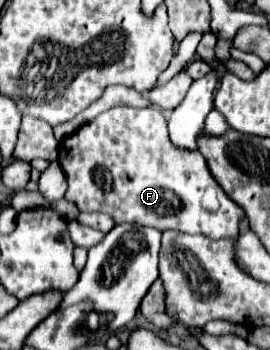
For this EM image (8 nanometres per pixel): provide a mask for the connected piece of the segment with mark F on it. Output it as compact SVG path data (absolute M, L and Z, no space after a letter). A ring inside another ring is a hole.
M114 107L102 115L98 115L92 123L86 123L80 131L76 131L74 135L70 135L68 139L64 139L60 143L60 155L58 155L58 161L62 163L62 169L66 171L66 177L68 177L68 191L64 195L66 201L72 201L80 211L100 211L100 213L108 213L116 223L142 223L142 225L148 225L148 227L154 227L154 229L160 229L160 231L180 231L180 233L190 233L190 235L204 235L204 237L210 237L210 239L234 239L238 233L240 233L240 219L244 217L244 211L242 207L238 207L226 193L224 189L216 183L216 179L212 177L208 165L206 165L206 159L198 153L198 151L178 151L176 147L170 147L170 137L168 137L168 131L166 131L166 119L162 115L162 111L158 109L130 109L130 107ZM208 193L214 193L216 201L212 203L212 207L206 203L206 195Z

